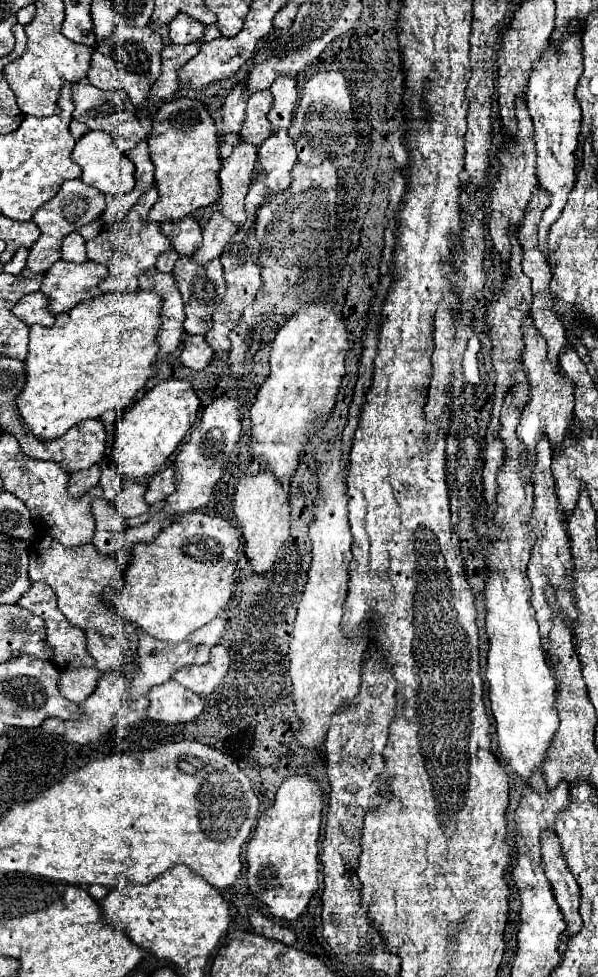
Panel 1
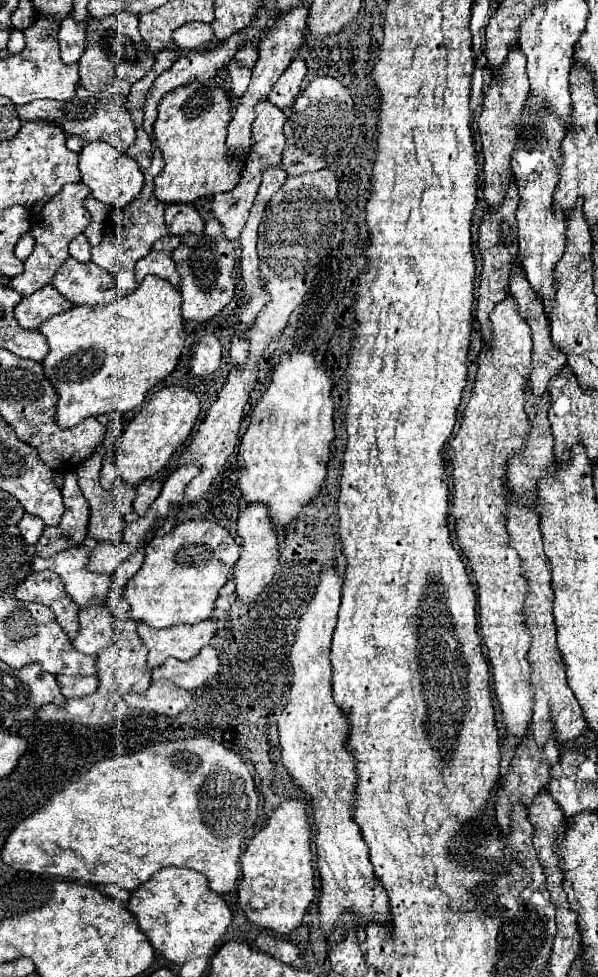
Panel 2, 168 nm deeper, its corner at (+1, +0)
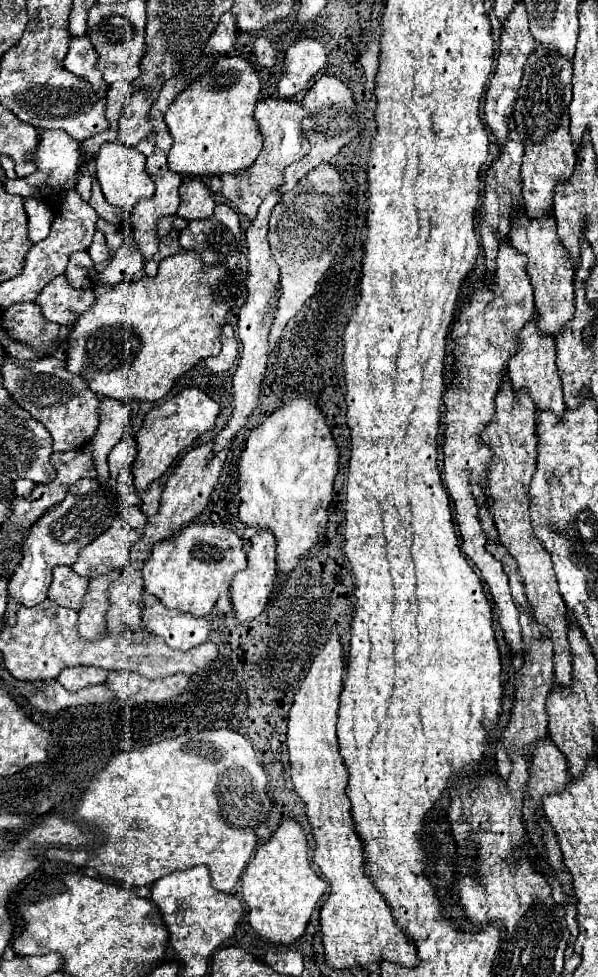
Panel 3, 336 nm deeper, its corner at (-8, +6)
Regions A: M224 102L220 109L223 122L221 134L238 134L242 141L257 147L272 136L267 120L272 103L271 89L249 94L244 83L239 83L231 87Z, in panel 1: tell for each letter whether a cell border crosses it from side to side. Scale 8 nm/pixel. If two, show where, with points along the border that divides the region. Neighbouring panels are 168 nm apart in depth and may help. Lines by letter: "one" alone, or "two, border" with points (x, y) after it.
A: two, border (250, 94), (246, 101), (244, 117), (238, 131), (239, 134)

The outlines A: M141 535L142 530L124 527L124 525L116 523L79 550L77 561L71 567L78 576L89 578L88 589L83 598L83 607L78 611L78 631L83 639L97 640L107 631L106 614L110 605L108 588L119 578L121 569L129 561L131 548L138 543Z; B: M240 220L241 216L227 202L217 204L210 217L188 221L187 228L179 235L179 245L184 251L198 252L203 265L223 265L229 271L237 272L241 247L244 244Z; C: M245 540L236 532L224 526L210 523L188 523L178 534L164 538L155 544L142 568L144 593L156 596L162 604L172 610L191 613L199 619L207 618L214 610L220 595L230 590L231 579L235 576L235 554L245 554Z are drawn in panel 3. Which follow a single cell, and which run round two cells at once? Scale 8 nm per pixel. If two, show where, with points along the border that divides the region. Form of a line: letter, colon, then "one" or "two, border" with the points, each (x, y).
A: two, border (120, 569), (110, 569), (89, 579)
B: one
C: one

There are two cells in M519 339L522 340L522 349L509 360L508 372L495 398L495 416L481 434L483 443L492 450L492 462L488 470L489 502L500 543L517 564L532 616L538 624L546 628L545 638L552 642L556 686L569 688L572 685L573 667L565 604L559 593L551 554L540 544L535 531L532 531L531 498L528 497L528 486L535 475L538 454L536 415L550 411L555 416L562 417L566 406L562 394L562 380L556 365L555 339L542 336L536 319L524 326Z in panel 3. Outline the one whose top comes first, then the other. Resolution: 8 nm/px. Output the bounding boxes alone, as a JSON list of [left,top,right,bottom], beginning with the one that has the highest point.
[[508,319,566,417],[481,375,572,687]]

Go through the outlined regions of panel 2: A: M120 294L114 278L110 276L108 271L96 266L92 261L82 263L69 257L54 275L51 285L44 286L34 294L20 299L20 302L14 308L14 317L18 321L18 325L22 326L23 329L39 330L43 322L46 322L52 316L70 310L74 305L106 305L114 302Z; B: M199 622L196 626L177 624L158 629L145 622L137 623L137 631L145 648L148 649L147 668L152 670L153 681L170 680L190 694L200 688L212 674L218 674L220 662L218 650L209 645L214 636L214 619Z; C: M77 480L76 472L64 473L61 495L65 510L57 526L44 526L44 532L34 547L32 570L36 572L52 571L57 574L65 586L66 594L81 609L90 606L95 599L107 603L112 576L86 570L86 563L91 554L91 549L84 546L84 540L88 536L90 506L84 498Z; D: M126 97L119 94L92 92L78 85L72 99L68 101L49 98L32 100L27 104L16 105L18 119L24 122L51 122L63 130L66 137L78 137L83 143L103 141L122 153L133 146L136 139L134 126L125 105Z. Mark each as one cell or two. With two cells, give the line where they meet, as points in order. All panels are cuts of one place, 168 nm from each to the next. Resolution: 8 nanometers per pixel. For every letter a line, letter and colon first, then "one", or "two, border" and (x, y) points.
A: two, border (50, 285), (63, 295), (75, 304)
B: two, border (208, 645), (205, 645), (188, 659), (170, 656), (151, 669)
C: two, border (83, 545), (58, 551), (49, 557), (34, 554)
D: one

